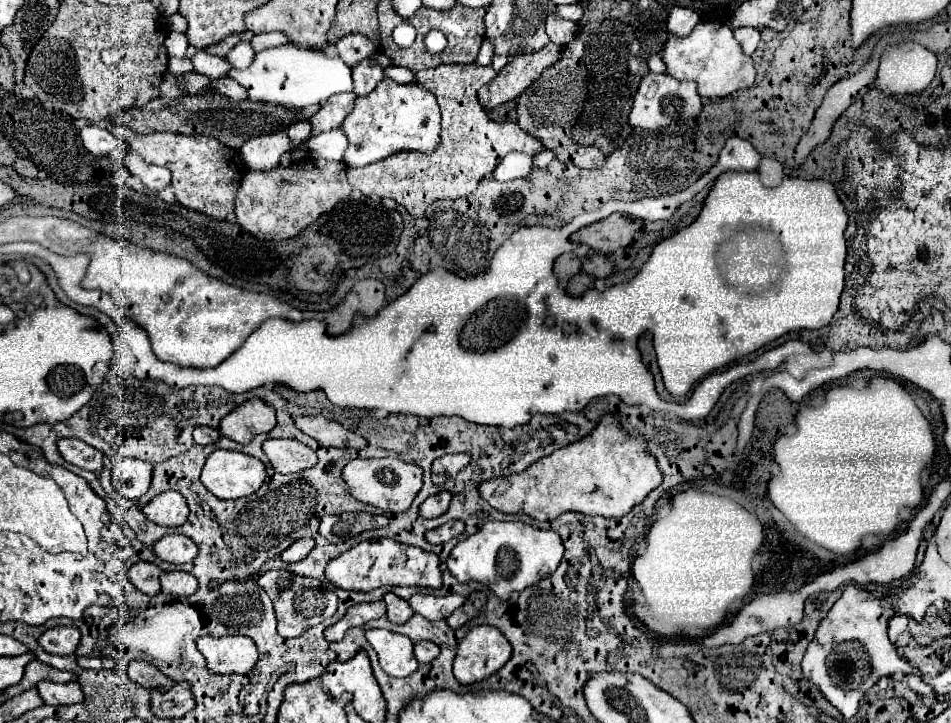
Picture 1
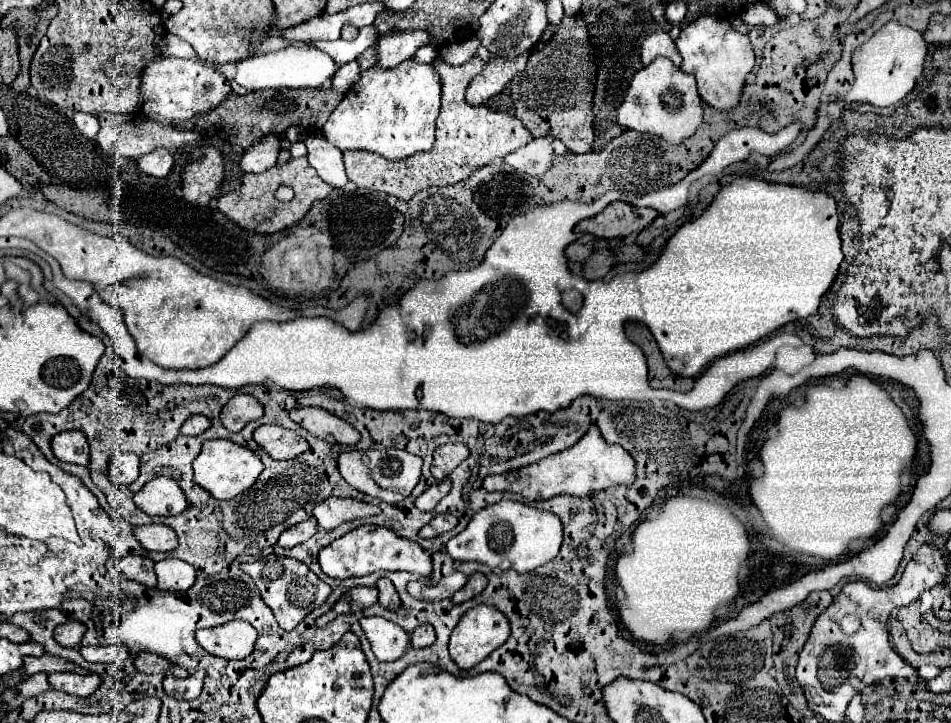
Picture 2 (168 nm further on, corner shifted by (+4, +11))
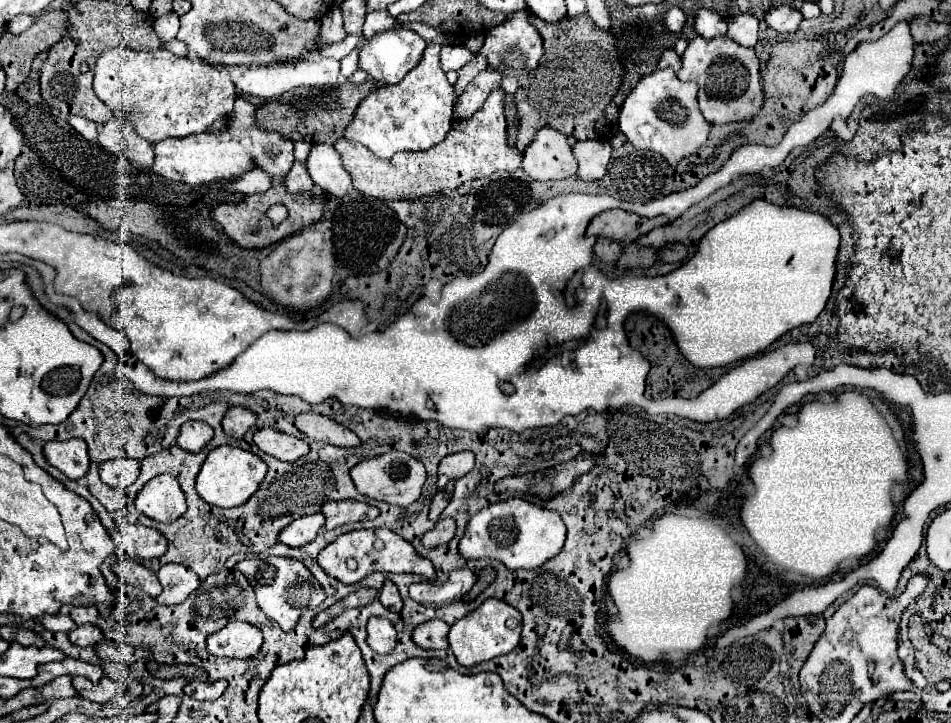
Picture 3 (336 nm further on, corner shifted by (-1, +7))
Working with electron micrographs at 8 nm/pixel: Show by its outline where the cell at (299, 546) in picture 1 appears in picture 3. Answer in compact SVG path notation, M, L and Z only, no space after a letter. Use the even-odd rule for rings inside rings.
M321 512L311 514L311 516L303 516L295 522L291 522L281 534L279 534L279 542L291 546L291 548L299 548L305 546L307 542L315 540L315 536L319 534L319 530L325 524L325 516Z

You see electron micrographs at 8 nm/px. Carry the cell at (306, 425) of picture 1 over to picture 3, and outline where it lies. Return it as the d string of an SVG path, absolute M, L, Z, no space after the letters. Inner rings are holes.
M305 412L299 414L295 418L295 426L309 438L325 442L325 444L333 444L333 446L359 446L361 440L357 438L357 434L353 434L349 428L345 428L343 424L317 414L317 412Z

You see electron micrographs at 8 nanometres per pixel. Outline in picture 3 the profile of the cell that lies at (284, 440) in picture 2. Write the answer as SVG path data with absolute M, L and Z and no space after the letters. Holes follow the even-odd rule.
M257 430L253 436L255 444L261 452L271 454L273 458L281 462L295 462L297 458L305 456L309 452L309 444L305 440L299 440L295 436L277 432L277 430Z

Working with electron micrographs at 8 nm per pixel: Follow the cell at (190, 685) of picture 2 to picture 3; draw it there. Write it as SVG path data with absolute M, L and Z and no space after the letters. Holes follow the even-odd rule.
M189 680L187 686L183 688L187 696L195 698L195 700L217 700L227 688L225 680L217 680L217 682L199 682L199 680Z

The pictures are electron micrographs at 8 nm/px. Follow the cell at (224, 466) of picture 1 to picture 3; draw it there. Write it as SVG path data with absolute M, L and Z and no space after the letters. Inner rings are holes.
M219 446L209 452L201 466L201 472L197 476L197 492L207 504L219 508L235 508L245 504L253 496L259 482L265 478L265 472L267 464L257 454L239 450L235 446Z

